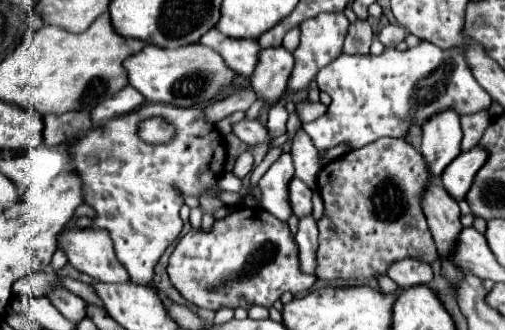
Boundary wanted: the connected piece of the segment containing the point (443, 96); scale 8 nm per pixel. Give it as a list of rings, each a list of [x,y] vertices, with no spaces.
[[[423,39],[407,51],[385,49],[383,55],[371,57],[341,53],[319,71],[317,85],[333,101],[325,117],[302,124],[319,151],[331,149],[341,141],[359,149],[379,137],[405,137],[411,123],[421,125],[445,109],[455,109],[459,115],[487,109],[487,93],[473,79],[473,71],[469,71],[461,51],[441,51],[441,47]]]

